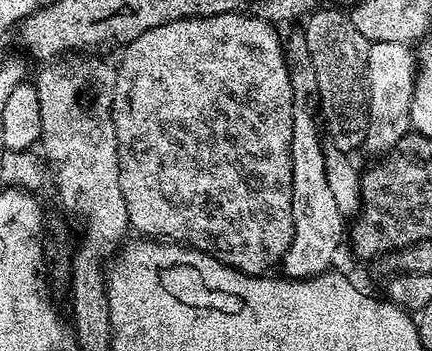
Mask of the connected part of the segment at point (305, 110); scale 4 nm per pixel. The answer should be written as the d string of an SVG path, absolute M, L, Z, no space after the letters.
M297 31L287 37L287 57L294 66L289 74L293 88L293 126L291 127L291 215L293 216L293 238L285 249L283 258L284 276L294 279L318 277L326 272L337 257L337 248L343 245L343 234L347 225L339 206L327 184L327 171L323 167L323 133L319 128L319 102L315 71L309 65L309 52L304 32Z

